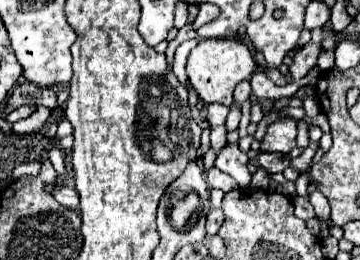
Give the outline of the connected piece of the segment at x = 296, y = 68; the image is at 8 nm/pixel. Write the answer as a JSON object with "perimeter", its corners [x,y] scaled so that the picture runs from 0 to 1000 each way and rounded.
{"perimeter":[[[867,115],[867,154],[817,208],[811,246],[806,246],[806,285],[814,308],[833,308],[856,285],[856,269],[878,246],[883,208],[894,192],[894,115]]]}

